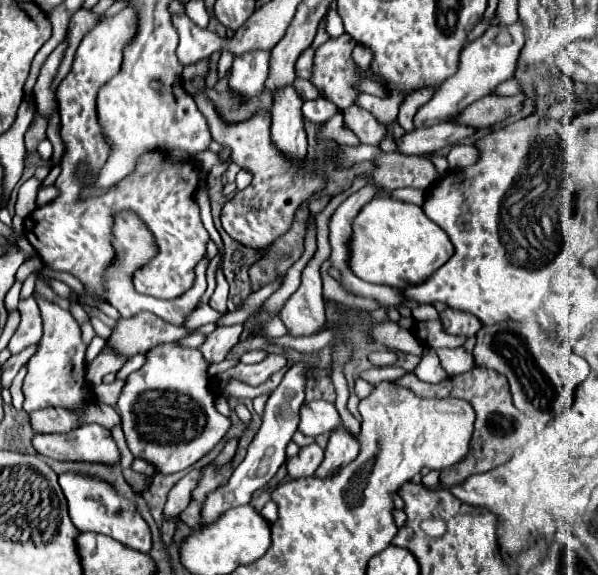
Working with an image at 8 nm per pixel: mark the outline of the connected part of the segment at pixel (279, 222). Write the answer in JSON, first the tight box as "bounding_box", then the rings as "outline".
{"bounding_box":[195,94,323,250],"outline":[[[199,94],[195,102],[201,114],[209,122],[213,140],[229,146],[231,160],[243,166],[245,170],[249,170],[253,176],[251,184],[245,190],[235,192],[235,196],[225,204],[221,214],[225,232],[249,248],[259,248],[259,250],[269,248],[277,238],[289,230],[299,206],[323,186],[323,178],[309,172],[307,164],[303,166],[291,164],[291,160],[287,160],[279,150],[273,148],[273,144],[269,142],[269,126],[271,126],[269,114],[261,112],[247,122],[229,126],[223,124],[223,120],[219,118],[215,108],[209,104],[209,100],[203,94]]]}

